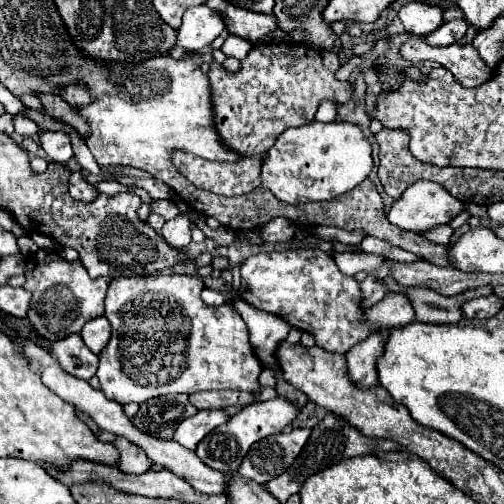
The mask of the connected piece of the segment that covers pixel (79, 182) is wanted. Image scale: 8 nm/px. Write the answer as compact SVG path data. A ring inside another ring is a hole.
M73 173L73 175L69 177L69 195L71 195L73 199L77 199L77 201L87 203L87 201L95 201L95 197L97 197L99 193L97 193L97 189L95 189L93 185L89 185L89 183L81 177L81 173Z

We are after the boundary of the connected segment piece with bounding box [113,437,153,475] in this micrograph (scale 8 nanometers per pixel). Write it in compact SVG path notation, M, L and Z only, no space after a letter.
M117 437L113 441L113 445L121 451L121 459L119 459L119 469L123 473L145 473L153 467L151 459L147 459L145 451L141 447L135 447L135 443L131 443L129 439Z

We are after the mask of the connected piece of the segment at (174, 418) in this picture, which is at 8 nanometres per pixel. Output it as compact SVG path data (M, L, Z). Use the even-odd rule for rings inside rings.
M161 395L141 403L135 417L131 417L131 423L147 435L171 439L175 427L195 413L197 409L189 403L187 395Z

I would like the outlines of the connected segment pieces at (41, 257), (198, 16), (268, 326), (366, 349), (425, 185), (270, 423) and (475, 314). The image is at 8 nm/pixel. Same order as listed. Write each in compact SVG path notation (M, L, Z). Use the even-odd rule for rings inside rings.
M39 249L27 257L25 279L27 281L23 287L33 293L27 319L37 329L37 333L51 343L71 333L79 333L87 321L101 317L105 311L103 301L111 281L103 277L91 279L81 261L67 261L55 249Z
M207 5L189 7L183 15L183 25L177 31L177 45L187 51L199 51L211 45L223 29L225 23L221 15L211 11Z
M235 299L231 305L239 311L241 319L249 327L249 337L251 337L251 345L253 345L255 355L263 361L263 365L277 369L275 351L277 351L277 345L287 339L289 329L291 329L289 323L285 323L283 319L277 319L271 313L251 307L243 299Z
M369 335L363 343L357 343L347 351L347 365L349 365L349 375L359 387L371 387L379 383L377 377L377 359L385 351L385 341L387 335Z
M415 181L399 201L395 201L395 205L391 207L391 211L387 213L387 219L403 229L403 231L413 231L413 233L425 233L431 231L439 225L449 223L451 219L455 219L461 211L465 209L465 203L461 203L459 199L455 199L451 193L447 193L441 185L433 183L433 181Z
M275 397L275 399L263 401L263 403L251 403L251 405L243 407L237 415L233 415L225 425L207 433L207 437L197 445L195 453L207 467L211 467L215 471L223 471L223 473L235 473L239 469L245 453L249 451L249 447L255 441L259 441L267 435L281 433L299 413L301 413L301 409L285 397Z
M493 293L487 297L475 297L469 299L461 305L463 317L465 319L483 319L483 317L493 317L495 313L501 311L501 299L495 297Z

